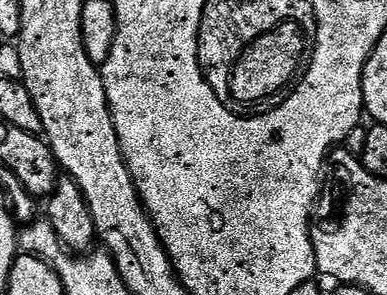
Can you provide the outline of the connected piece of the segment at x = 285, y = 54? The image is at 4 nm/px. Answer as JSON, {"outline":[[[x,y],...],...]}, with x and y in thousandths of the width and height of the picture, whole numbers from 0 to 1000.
{"outline":[[[734,71],[721,81],[705,105],[690,108],[687,119],[669,122],[651,149],[633,163],[625,186],[610,203],[602,220],[599,244],[592,258],[589,308],[599,336],[612,353],[661,353],[680,349],[703,325],[718,315],[734,292],[752,288],[749,271],[767,261],[780,224],[783,183],[788,193],[791,163],[786,176],[786,115],[778,102],[783,95],[767,71]]]}

